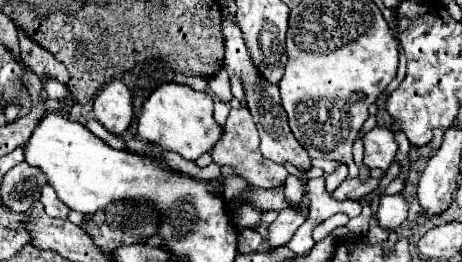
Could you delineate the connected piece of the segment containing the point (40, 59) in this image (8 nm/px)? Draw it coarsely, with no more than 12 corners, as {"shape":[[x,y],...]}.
{"shape":[[19,31],[21,61],[41,81],[69,81],[67,67],[23,31]]}

